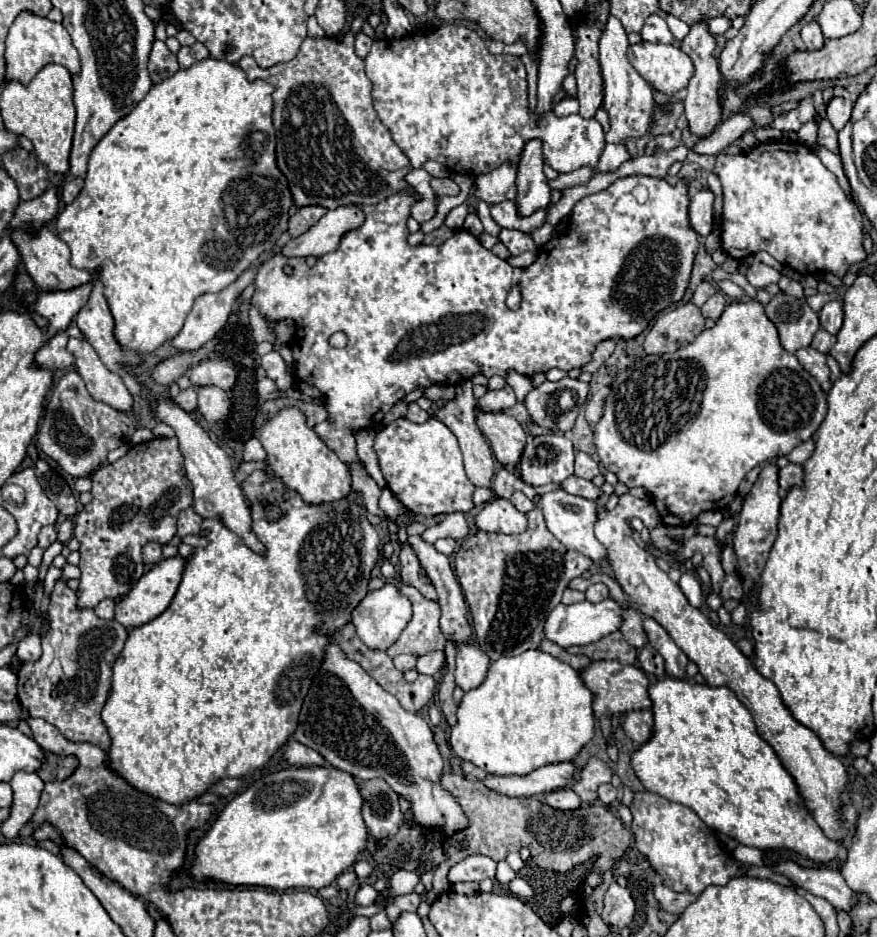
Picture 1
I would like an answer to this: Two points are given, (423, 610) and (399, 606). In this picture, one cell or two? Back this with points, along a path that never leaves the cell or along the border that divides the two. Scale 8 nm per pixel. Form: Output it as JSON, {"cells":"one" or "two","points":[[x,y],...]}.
{"cells":"two","points":[[387,651],[392,644],[398,641],[400,634],[408,625],[408,622],[410,622],[413,614],[410,599],[399,589],[400,581]]}

